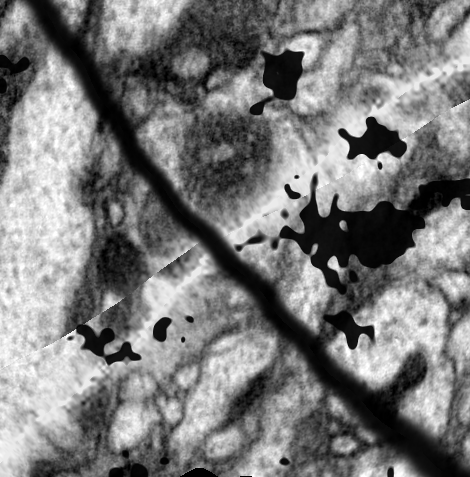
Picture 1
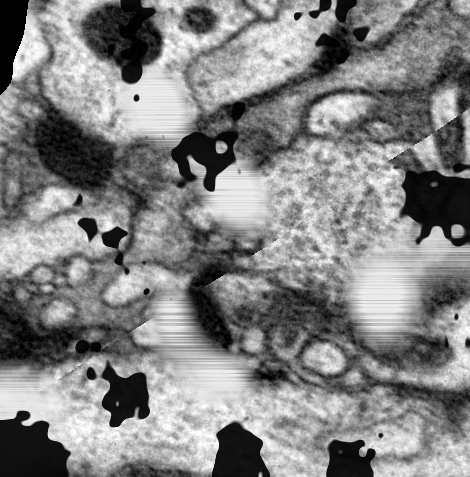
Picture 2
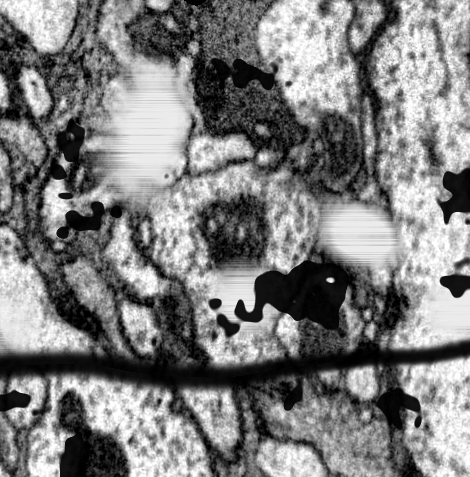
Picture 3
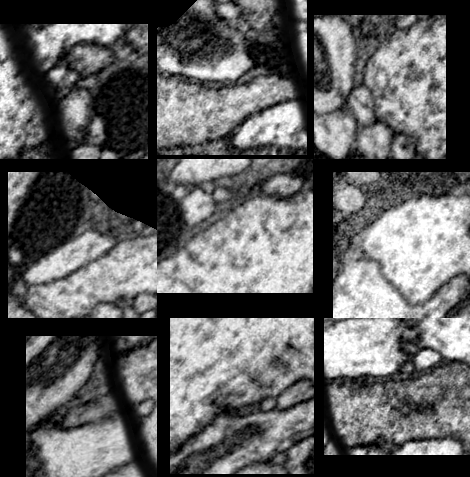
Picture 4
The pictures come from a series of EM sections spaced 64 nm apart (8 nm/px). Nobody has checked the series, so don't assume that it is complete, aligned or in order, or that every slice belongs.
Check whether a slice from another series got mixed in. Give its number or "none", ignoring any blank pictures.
none

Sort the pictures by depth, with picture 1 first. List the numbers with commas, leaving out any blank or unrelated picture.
1, 3, 2, 4

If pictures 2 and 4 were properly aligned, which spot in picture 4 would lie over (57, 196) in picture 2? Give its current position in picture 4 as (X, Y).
(87, 244)

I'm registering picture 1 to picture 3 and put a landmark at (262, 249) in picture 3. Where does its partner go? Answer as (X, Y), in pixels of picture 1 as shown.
(192, 174)

